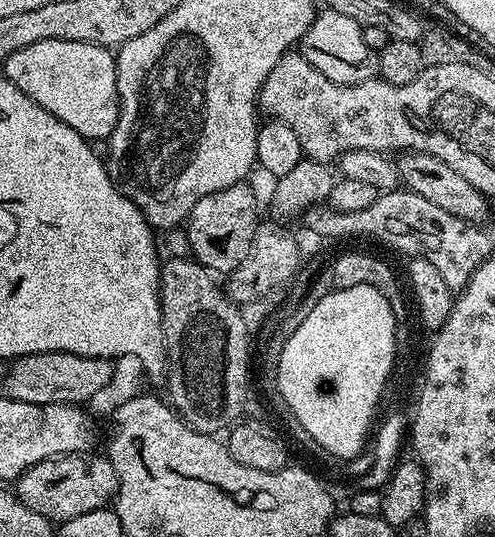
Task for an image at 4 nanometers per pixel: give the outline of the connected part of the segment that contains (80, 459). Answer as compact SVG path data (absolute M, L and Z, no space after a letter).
M102 453L60 455L40 461L16 480L18 500L51 521L65 521L106 507L117 490L116 469L112 469L109 458Z

